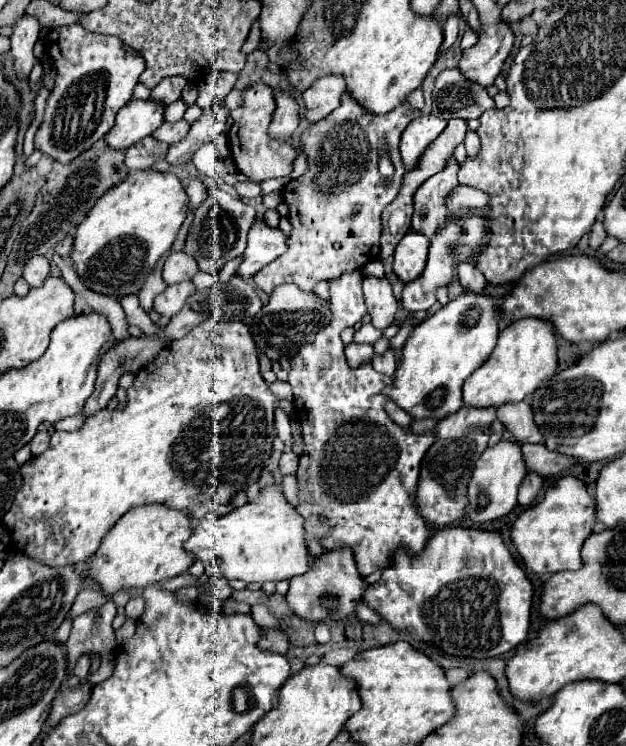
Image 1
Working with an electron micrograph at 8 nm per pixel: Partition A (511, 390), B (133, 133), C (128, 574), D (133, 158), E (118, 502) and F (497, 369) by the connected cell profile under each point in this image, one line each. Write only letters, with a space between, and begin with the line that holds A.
A F
B
C
D
E

